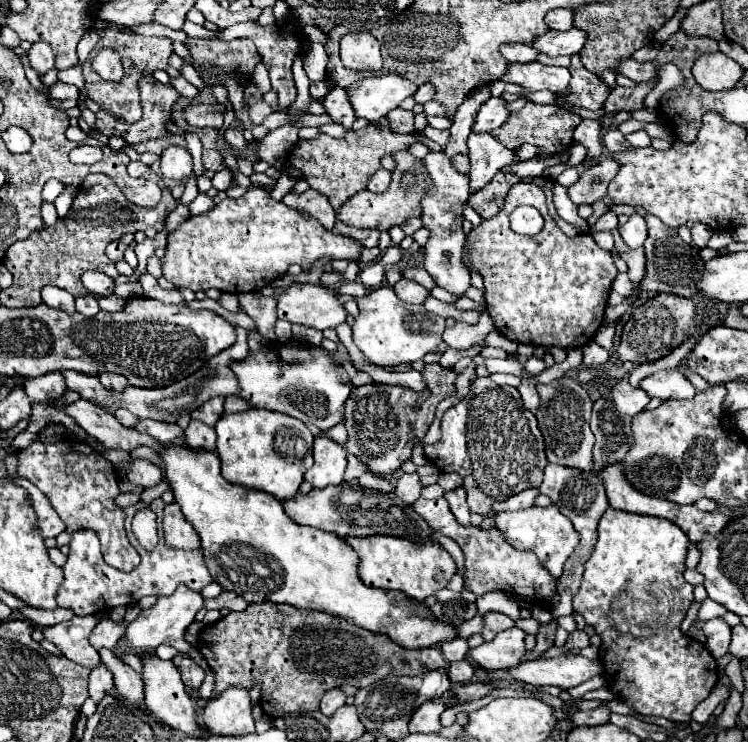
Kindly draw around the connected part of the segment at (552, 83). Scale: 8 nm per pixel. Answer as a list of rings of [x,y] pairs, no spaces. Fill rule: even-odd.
[[[532,61],[524,65],[508,65],[500,81],[520,85],[526,91],[548,89],[554,93],[562,93],[570,83],[570,71],[564,67],[546,67],[538,61]]]

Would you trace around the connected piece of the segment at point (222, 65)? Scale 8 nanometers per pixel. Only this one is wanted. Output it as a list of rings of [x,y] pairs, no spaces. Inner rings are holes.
[[[188,39],[184,43],[188,47],[188,53],[194,61],[194,67],[198,71],[206,71],[210,75],[212,81],[206,81],[204,79],[204,89],[200,89],[196,101],[202,101],[209,104],[217,103],[216,97],[214,97],[214,91],[212,91],[212,85],[224,85],[224,79],[226,77],[236,77],[240,79],[240,85],[246,87],[250,85],[252,81],[252,73],[254,73],[254,67],[260,63],[258,61],[258,53],[256,53],[256,47],[250,39],[234,39],[230,43],[226,41],[220,41],[220,39]]]

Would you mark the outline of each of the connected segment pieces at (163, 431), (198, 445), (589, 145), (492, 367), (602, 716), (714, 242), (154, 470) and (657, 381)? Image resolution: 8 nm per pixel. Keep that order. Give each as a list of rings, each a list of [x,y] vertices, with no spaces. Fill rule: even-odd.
[[[142,419],[138,425],[136,425],[136,431],[140,433],[148,433],[152,437],[156,437],[160,443],[170,443],[174,441],[176,437],[182,437],[184,435],[184,429],[178,427],[176,423],[160,423],[160,421],[152,421],[152,419]]]
[[[190,421],[186,427],[186,445],[192,449],[214,449],[216,447],[216,431],[200,421]]]
[[[584,119],[578,129],[574,129],[574,143],[580,143],[582,147],[586,147],[586,159],[598,159],[602,155],[602,141],[600,141],[600,131],[602,127],[598,125],[598,121],[592,119]]]
[[[486,359],[486,367],[490,373],[512,373],[512,375],[524,375],[522,363],[514,359]]]
[[[600,705],[590,711],[576,711],[572,715],[574,725],[602,725],[608,721],[610,721],[610,707],[608,705]]]
[[[722,231],[722,233],[714,233],[714,235],[712,235],[712,239],[708,241],[708,245],[706,245],[706,247],[720,251],[720,249],[722,249],[724,245],[728,245],[728,243],[732,243],[732,237],[730,237],[730,233]]]
[[[132,459],[128,463],[128,467],[124,469],[124,475],[136,483],[136,485],[142,485],[142,487],[152,487],[156,483],[162,481],[162,471],[160,467],[156,467],[154,463],[146,461],[146,459]]]
[[[676,369],[658,371],[650,377],[646,377],[640,381],[640,387],[646,391],[646,395],[658,397],[662,401],[666,401],[666,399],[690,399],[696,393],[692,383]]]

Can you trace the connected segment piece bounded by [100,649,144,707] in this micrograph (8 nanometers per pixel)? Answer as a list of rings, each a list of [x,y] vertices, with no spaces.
[[[100,649],[100,659],[108,667],[108,671],[112,673],[114,687],[118,689],[118,693],[128,703],[132,703],[136,707],[140,703],[140,699],[144,699],[144,685],[142,685],[140,673],[136,673],[128,665],[124,665],[110,649]]]

